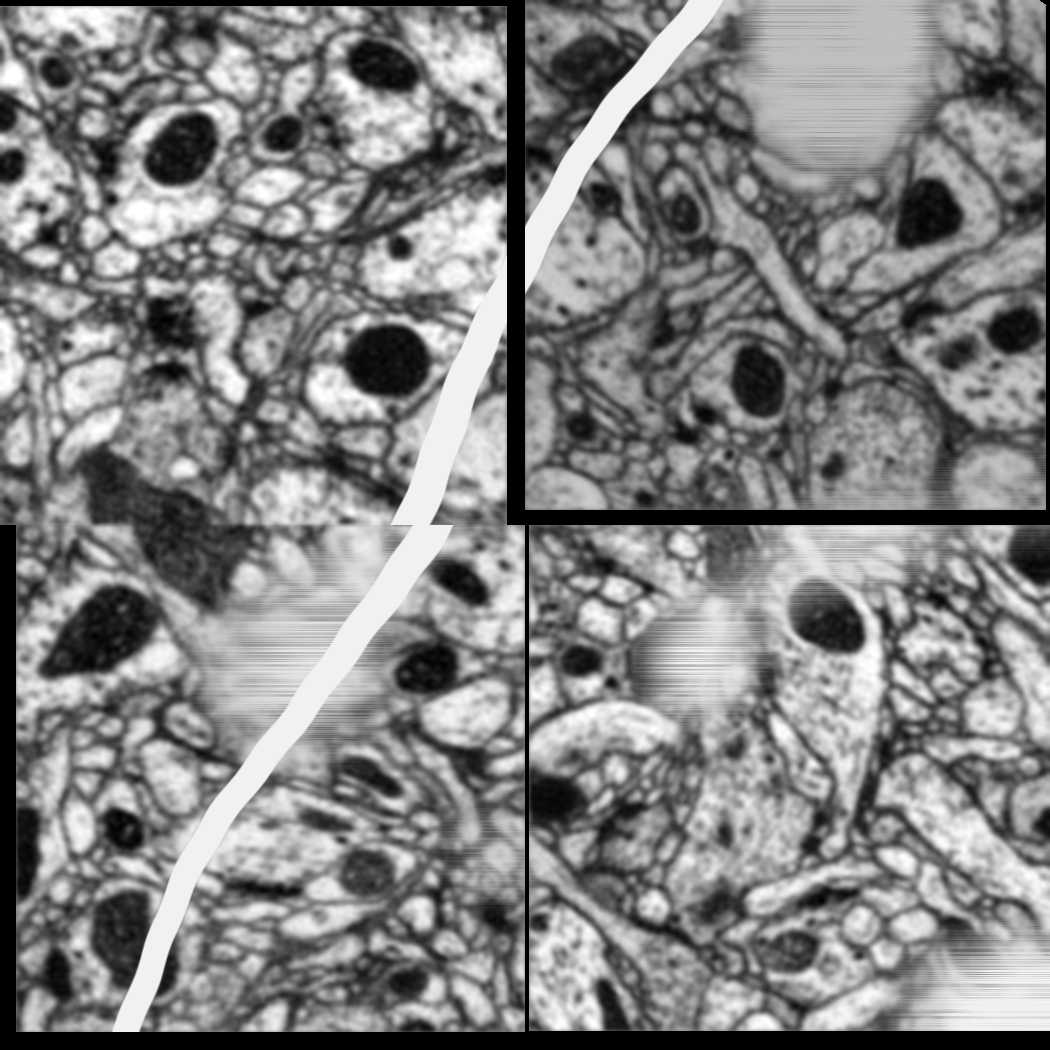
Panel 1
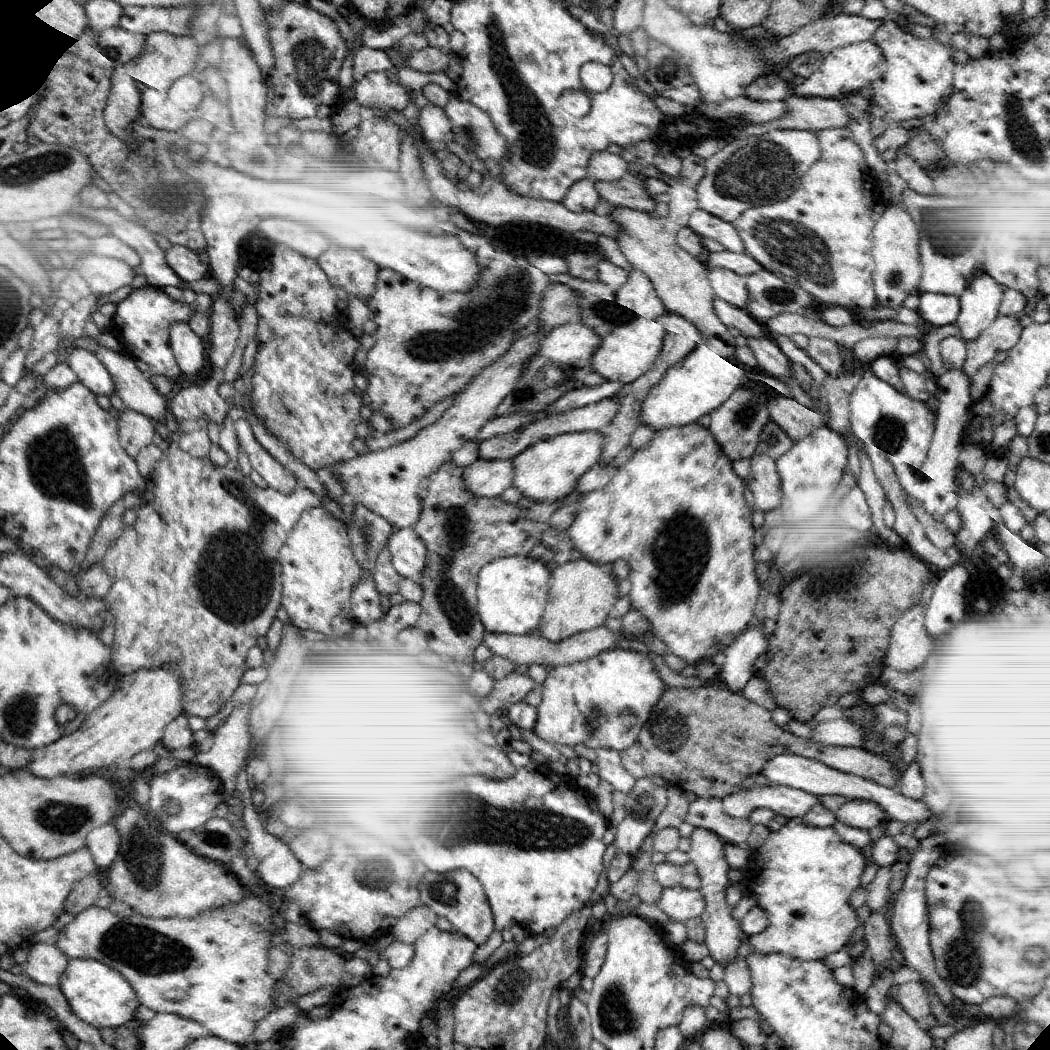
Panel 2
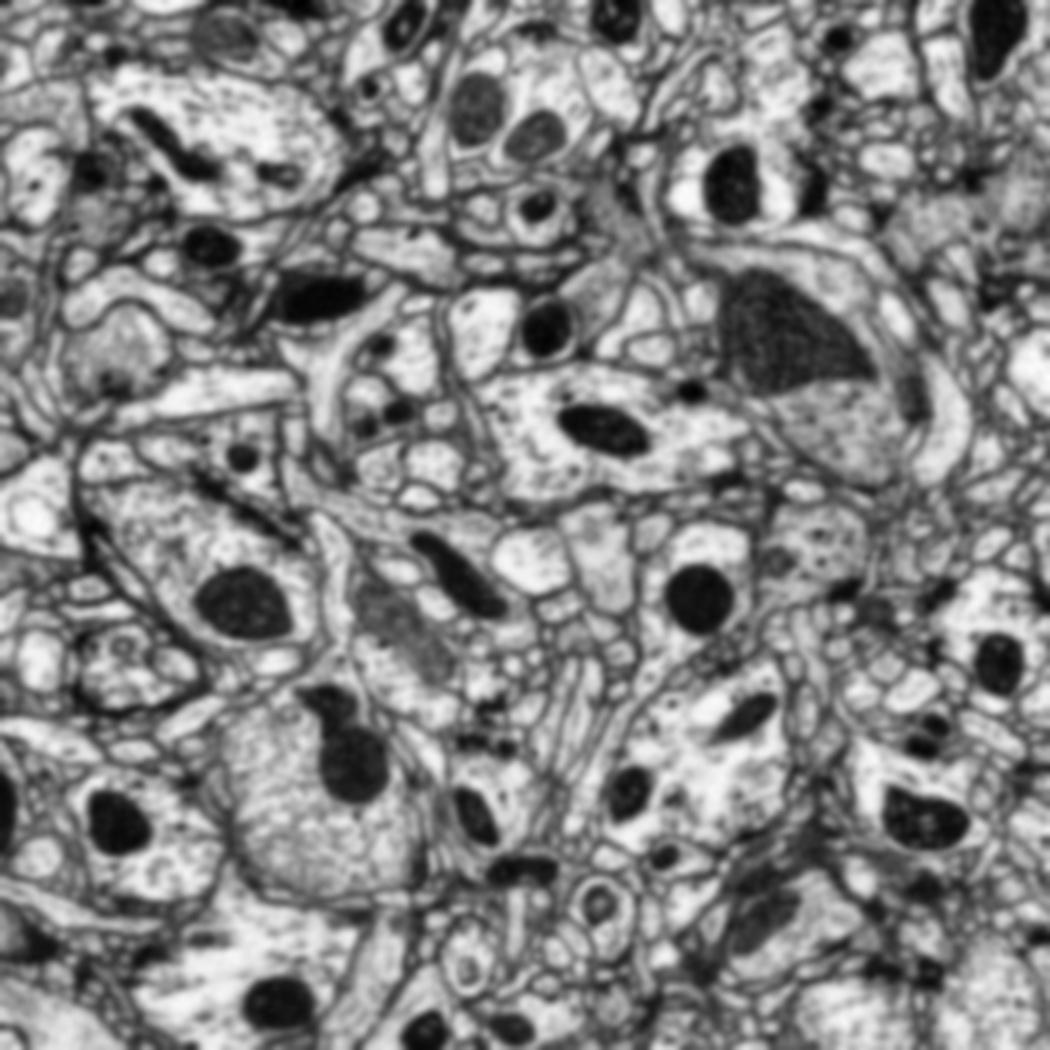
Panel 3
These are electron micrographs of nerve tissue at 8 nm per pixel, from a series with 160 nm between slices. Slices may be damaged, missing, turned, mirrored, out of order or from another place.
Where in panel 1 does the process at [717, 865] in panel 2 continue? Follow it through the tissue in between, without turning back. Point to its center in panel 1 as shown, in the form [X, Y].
[232, 74]

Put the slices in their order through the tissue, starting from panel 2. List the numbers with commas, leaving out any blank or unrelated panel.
2, 3, 1

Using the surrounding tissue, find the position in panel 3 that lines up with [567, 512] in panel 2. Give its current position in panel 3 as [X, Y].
[500, 490]

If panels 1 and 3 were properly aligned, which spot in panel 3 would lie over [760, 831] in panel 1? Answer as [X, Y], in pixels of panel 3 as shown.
[104, 377]

